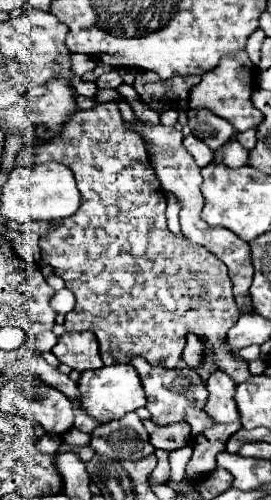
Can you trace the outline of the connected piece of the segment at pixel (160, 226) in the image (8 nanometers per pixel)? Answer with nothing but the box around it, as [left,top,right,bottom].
[16,102,252,384]

